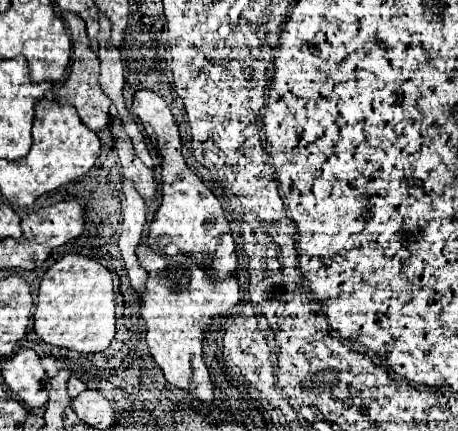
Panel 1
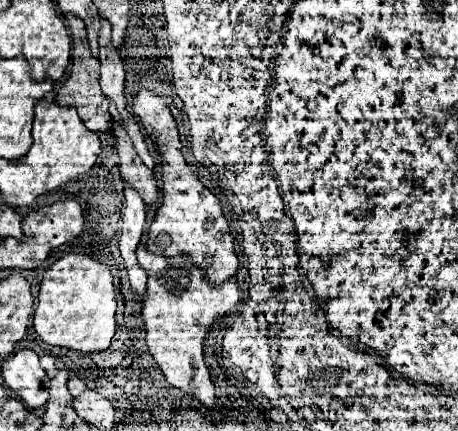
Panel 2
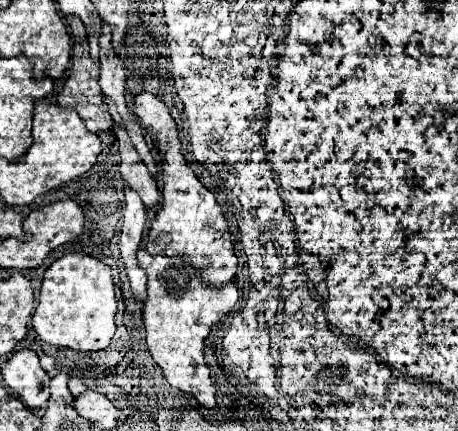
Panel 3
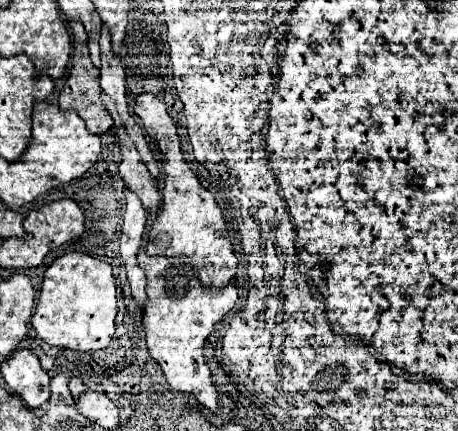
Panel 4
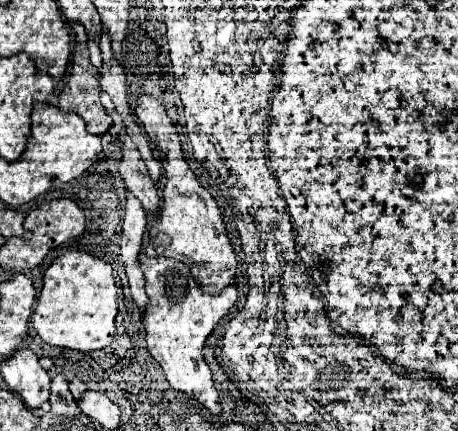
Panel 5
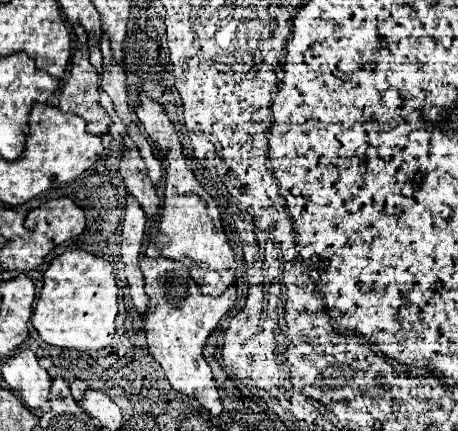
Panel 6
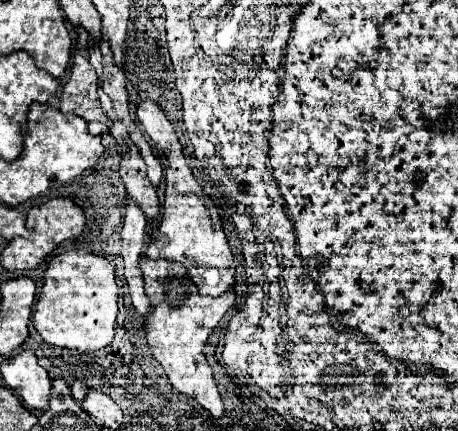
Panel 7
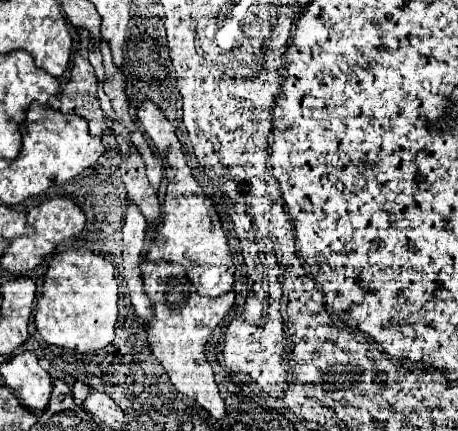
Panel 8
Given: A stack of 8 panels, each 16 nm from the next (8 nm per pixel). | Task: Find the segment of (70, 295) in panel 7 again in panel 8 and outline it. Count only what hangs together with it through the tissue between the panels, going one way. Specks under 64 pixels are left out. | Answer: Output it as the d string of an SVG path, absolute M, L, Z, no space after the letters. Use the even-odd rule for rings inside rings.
M66 250L56 254L48 266L34 324L48 344L76 352L94 352L108 344L108 338L114 338L116 302L118 284L112 262L90 250Z

